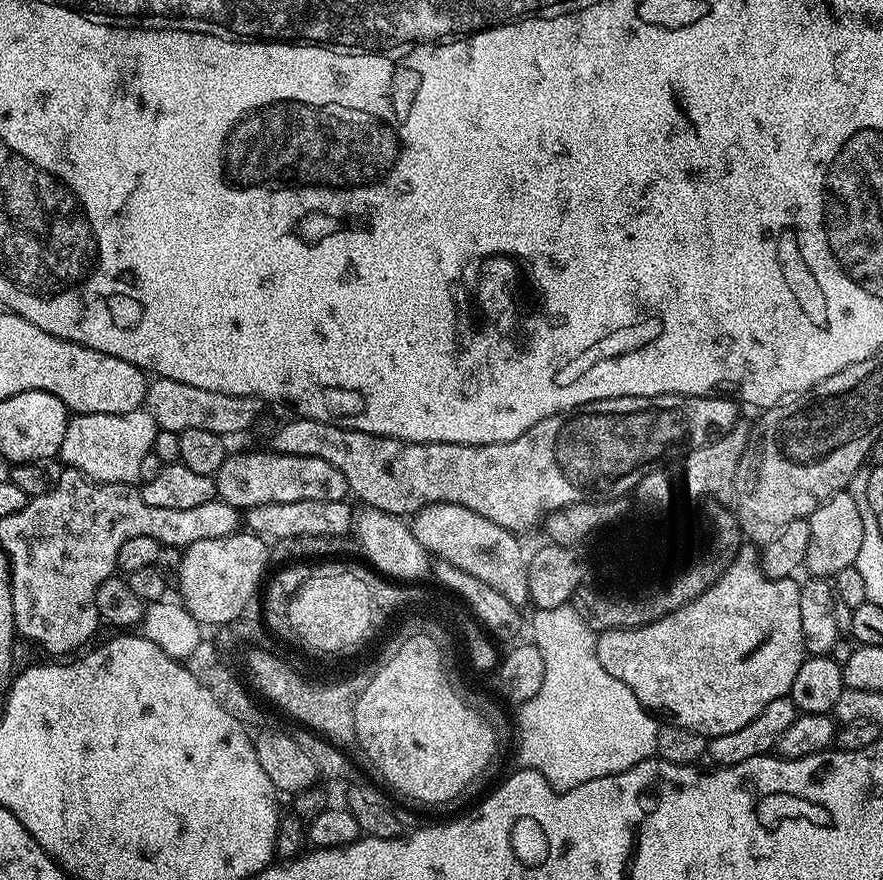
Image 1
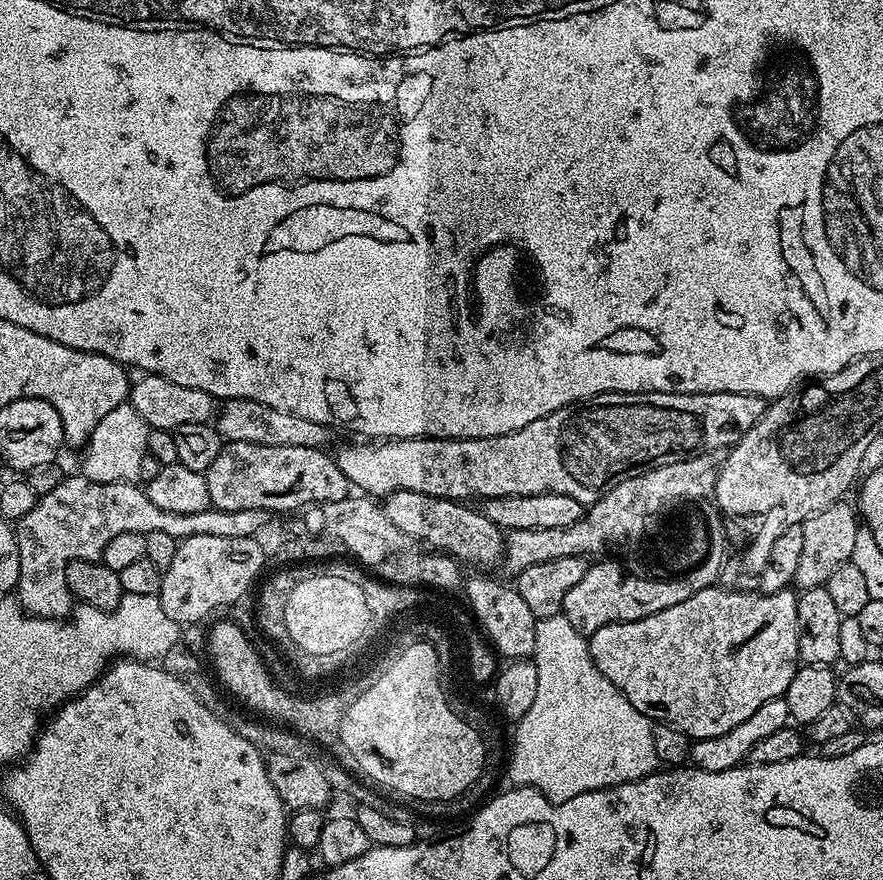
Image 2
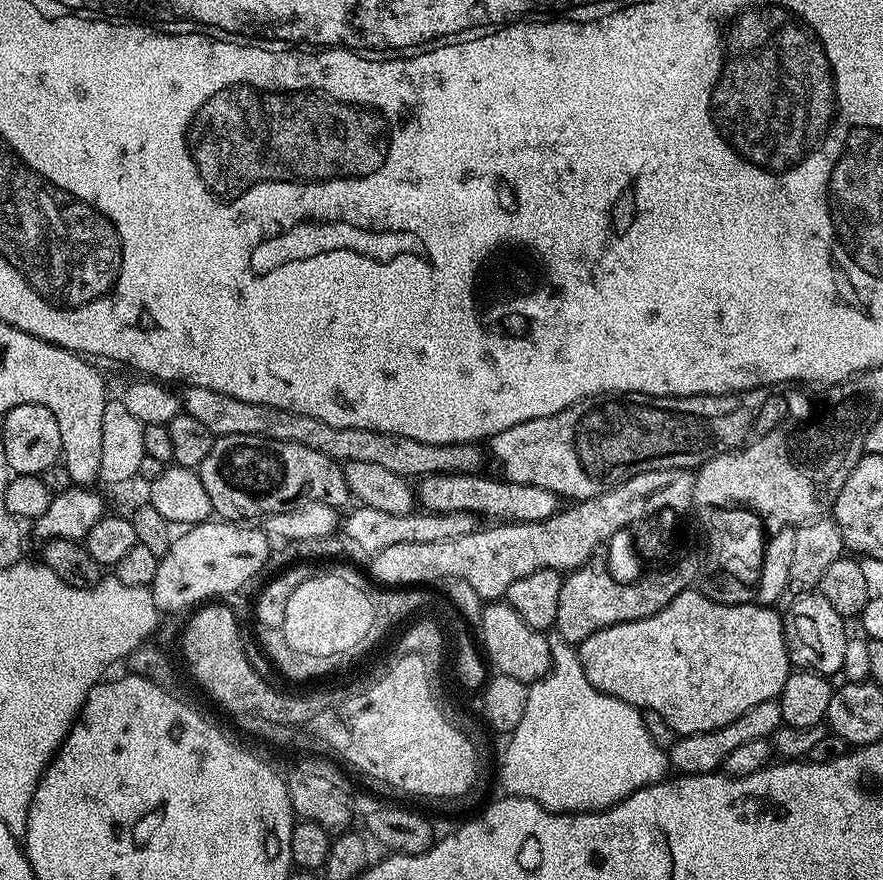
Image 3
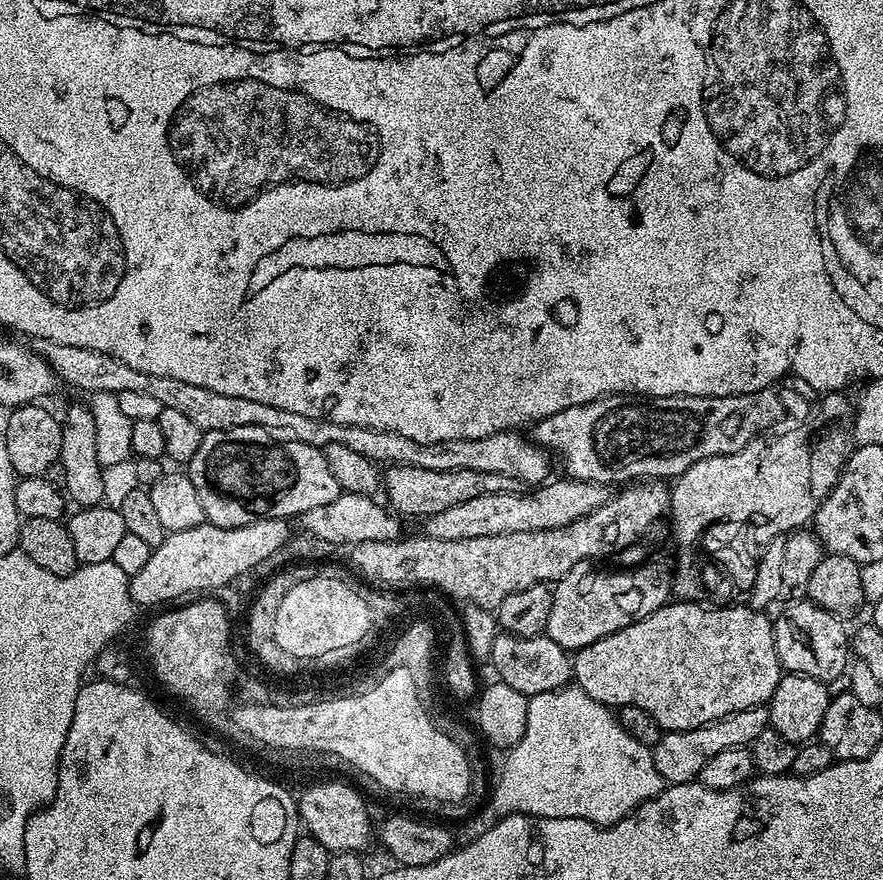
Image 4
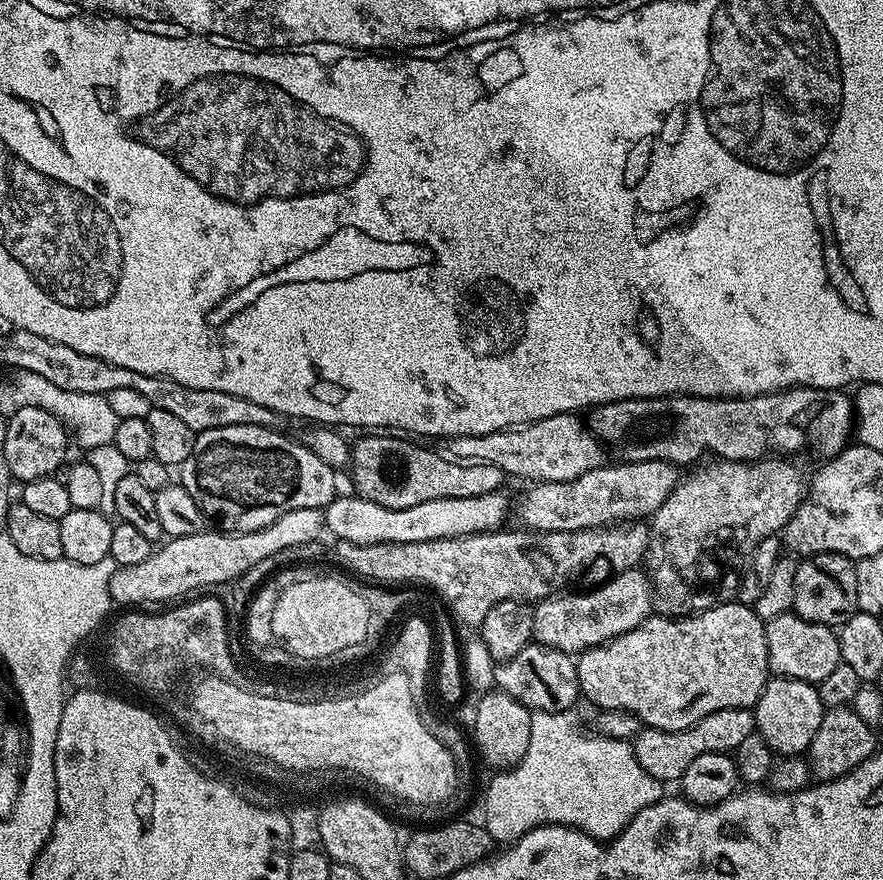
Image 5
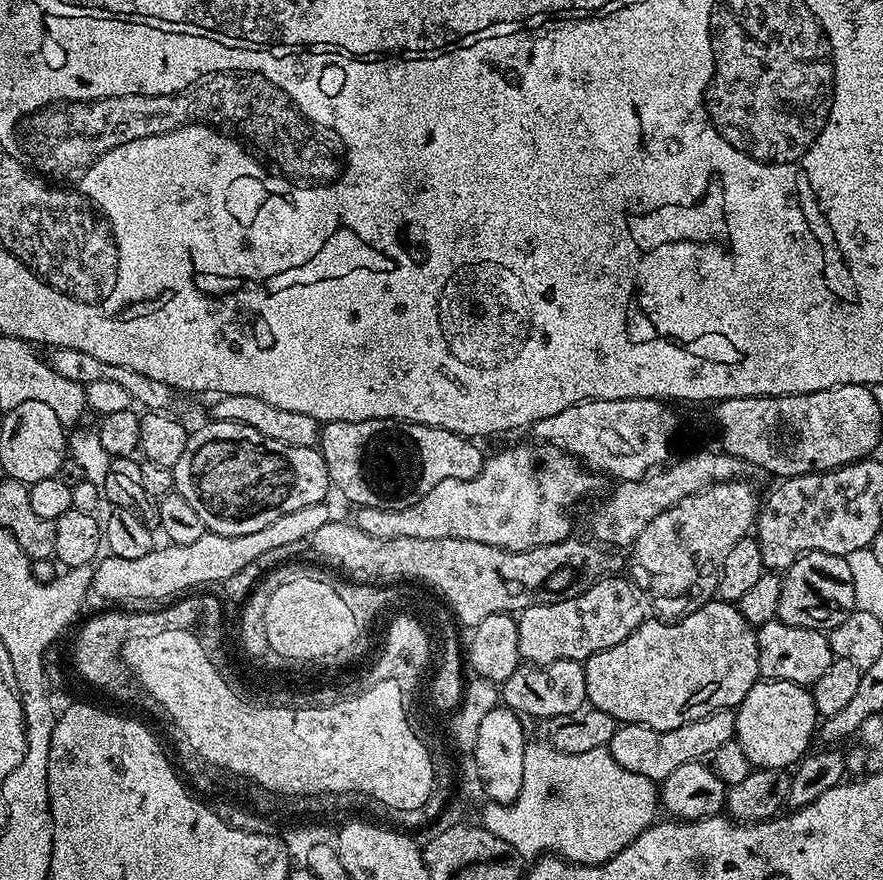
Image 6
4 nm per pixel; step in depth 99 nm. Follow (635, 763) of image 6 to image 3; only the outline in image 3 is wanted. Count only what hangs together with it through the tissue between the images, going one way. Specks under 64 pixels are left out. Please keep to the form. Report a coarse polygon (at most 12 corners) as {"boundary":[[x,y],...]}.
{"boundary":[[779,699],[758,702],[718,730],[680,736],[671,767],[707,776],[783,723]]}

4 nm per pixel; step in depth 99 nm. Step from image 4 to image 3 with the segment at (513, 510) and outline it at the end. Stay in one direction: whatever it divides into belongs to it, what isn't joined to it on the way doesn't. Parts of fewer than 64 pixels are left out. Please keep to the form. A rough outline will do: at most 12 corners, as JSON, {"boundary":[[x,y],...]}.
{"boundary":[[363,506],[342,536],[365,554],[477,531],[470,512],[386,514]]}

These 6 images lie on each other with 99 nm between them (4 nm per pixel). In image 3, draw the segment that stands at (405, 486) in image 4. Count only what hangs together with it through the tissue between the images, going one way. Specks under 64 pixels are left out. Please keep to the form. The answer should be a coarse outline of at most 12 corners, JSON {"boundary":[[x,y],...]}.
{"boundary":[[467,472],[425,476],[430,512],[500,516],[518,524],[555,516],[542,486]]}

